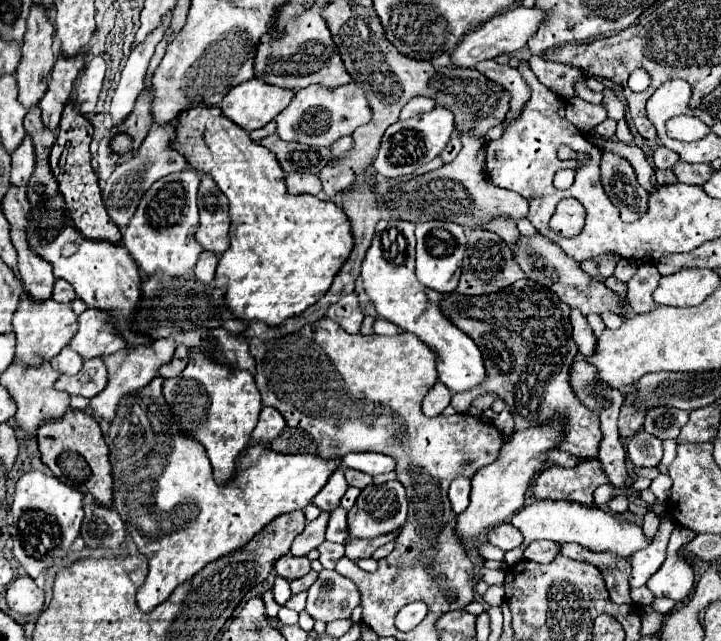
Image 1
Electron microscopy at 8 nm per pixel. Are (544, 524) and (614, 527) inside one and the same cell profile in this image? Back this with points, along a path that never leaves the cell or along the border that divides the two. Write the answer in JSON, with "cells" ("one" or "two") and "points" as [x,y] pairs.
{"cells":"one","points":[[579,520]]}

